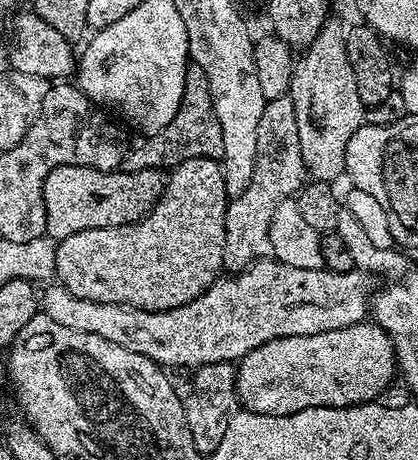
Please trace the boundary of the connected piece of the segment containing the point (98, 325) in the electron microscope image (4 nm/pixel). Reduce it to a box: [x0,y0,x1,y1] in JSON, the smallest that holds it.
[41,257,373,369]

